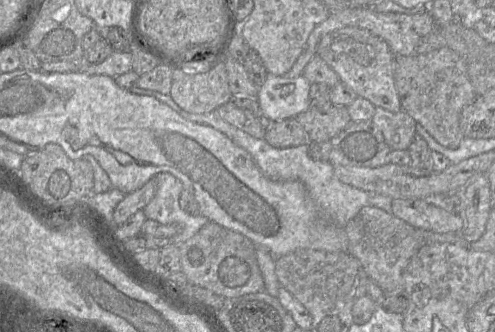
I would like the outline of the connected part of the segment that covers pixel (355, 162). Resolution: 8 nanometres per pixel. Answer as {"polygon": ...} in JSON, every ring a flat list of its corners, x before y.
{"polygon":[[372,120,351,121,340,133,325,142,310,142,309,155,314,160,329,162,332,165,379,167,389,163,391,149,381,131]]}

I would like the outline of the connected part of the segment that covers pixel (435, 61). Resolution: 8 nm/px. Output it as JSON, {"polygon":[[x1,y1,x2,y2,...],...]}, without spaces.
{"polygon":[[447,47,418,55,395,56,394,79,402,110,409,114,416,123,420,123,442,146,450,149,459,147,464,138,460,129,460,114,477,97,461,56]]}

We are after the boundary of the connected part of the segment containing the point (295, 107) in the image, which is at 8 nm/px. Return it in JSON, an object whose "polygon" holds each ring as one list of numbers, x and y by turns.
{"polygon":[[268,73,257,95,263,120,281,121,306,111,310,107,309,89,310,83,303,75,290,78]]}

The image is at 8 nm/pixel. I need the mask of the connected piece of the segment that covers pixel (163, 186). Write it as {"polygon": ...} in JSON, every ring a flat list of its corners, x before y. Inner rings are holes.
{"polygon":[[169,172,156,175,156,193,143,208,147,219,161,224,179,224,180,232,173,236,178,245,194,236,209,220,202,216,193,216,180,207,179,198,183,190,182,182]]}

